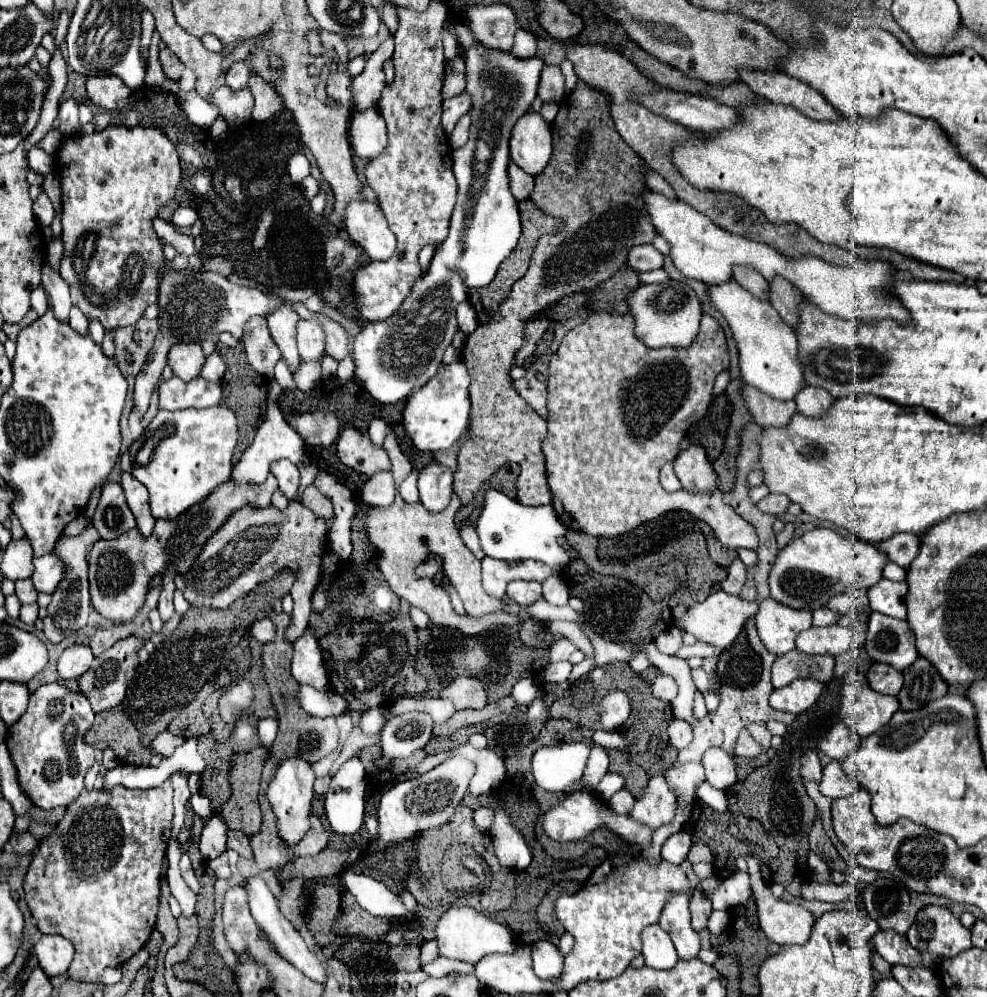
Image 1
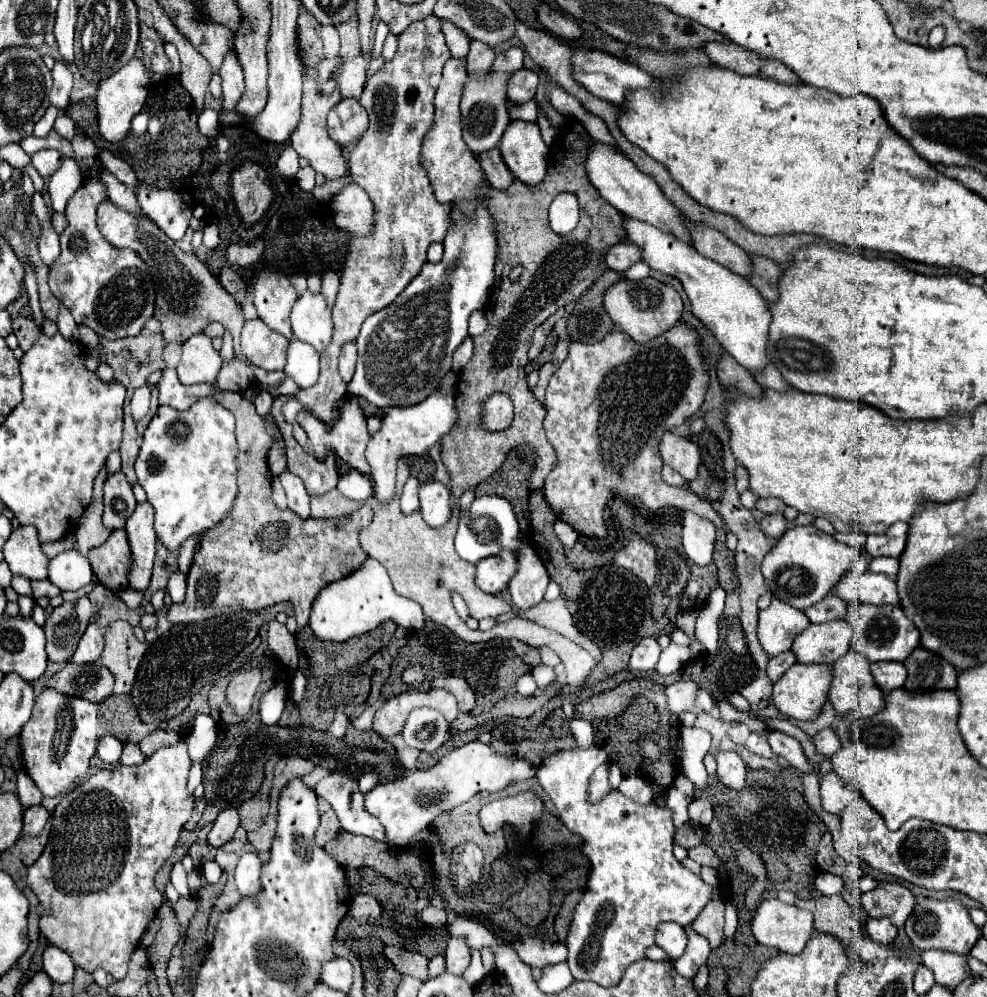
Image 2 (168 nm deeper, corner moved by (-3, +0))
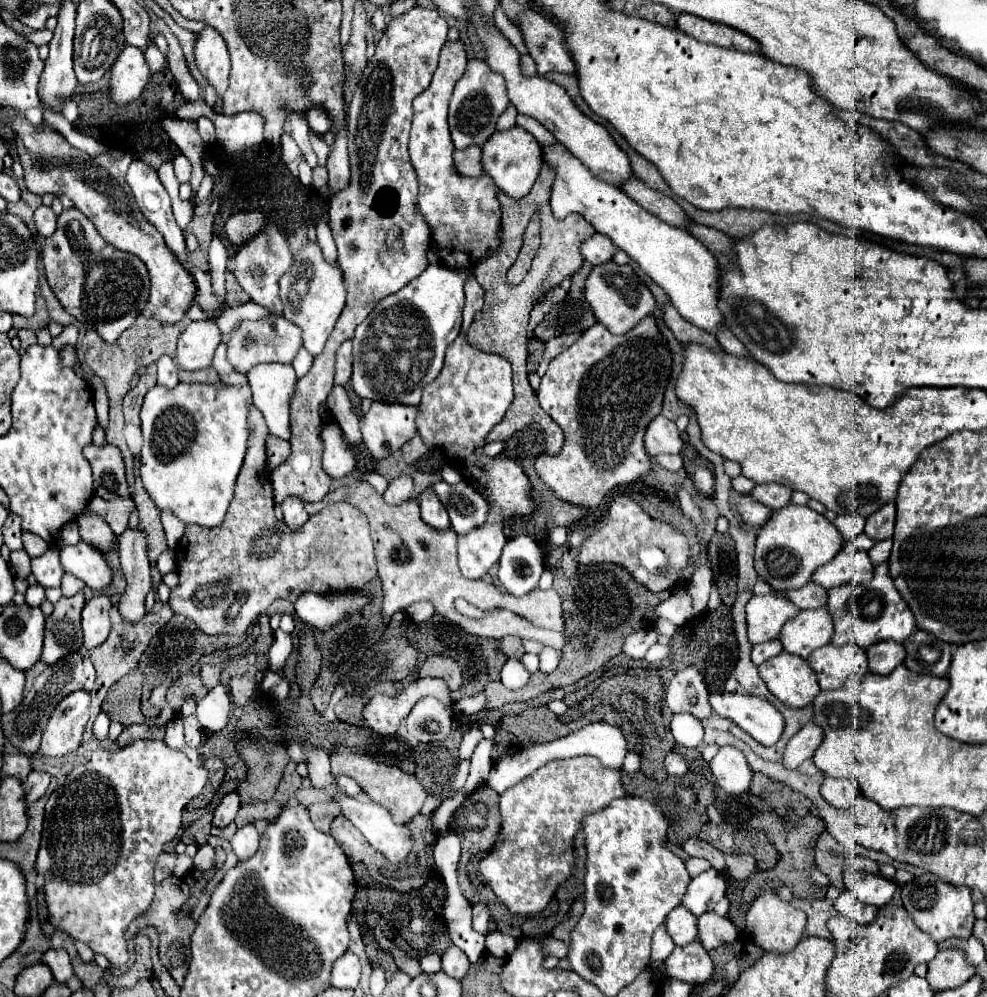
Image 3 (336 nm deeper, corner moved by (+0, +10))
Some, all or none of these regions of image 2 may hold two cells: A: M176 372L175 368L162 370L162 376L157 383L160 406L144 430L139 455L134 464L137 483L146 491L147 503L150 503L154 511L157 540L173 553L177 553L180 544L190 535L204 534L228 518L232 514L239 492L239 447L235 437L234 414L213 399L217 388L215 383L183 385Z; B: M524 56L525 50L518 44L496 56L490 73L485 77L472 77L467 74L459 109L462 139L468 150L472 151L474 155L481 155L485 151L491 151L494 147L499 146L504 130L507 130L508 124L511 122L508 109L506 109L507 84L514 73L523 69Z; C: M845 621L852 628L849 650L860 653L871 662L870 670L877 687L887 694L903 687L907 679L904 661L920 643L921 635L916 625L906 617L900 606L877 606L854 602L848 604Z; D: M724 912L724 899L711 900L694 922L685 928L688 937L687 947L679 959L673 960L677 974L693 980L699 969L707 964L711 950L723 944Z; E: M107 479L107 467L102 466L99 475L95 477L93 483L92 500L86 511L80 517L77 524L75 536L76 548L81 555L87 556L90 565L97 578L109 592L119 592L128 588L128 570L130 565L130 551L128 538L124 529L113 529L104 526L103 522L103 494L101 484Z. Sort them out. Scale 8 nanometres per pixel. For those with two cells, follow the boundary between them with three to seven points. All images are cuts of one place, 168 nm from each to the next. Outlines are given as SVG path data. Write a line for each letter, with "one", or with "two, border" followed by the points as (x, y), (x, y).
A: two, border (212, 397), (200, 397), (184, 410), (178, 410), (168, 404), (160, 404)
B: one
C: two, border (871, 662), (880, 660), (902, 662)
D: two, border (688, 926), (700, 934), (707, 941), (711, 949)
E: two, border (113, 530), (101, 543), (93, 547), (87, 555)

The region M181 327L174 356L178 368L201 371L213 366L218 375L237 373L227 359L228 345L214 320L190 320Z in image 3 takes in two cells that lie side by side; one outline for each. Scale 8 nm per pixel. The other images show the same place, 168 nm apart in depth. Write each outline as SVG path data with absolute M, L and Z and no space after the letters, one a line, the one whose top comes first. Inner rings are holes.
M190 320L181 327L174 356L178 368L201 371L212 366L215 351L224 341L214 320Z
M226 341L218 345L214 358L212 359L212 366L215 371L217 371L218 375L229 375L230 373L237 373L237 369L233 367L233 364L229 362L229 359L227 359L227 350L228 345L226 344Z

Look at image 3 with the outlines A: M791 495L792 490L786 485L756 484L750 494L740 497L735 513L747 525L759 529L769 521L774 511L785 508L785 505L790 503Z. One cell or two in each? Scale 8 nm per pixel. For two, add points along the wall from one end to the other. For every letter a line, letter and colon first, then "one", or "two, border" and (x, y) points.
A: two, border (750, 493), (761, 503), (773, 511)

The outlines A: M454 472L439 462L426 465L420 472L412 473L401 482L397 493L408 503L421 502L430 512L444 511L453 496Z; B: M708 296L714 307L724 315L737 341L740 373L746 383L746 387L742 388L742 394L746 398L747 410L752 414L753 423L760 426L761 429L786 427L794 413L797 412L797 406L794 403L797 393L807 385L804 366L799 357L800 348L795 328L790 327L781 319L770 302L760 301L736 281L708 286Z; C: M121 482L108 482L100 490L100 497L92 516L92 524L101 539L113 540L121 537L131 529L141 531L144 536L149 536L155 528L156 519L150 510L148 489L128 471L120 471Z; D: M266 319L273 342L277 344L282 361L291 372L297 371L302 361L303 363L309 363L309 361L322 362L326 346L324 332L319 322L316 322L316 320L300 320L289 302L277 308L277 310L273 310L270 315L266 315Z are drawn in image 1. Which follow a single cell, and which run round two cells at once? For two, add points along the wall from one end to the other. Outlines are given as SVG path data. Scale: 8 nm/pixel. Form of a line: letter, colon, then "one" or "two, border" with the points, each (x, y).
A: two, border (418, 472), (417, 489), (420, 501)
B: two, border (746, 385), (755, 386), (777, 399), (793, 400)
C: two, border (120, 483), (126, 504), (136, 522), (136, 527)
D: two, border (300, 320), (295, 327), (295, 341), (301, 361)

